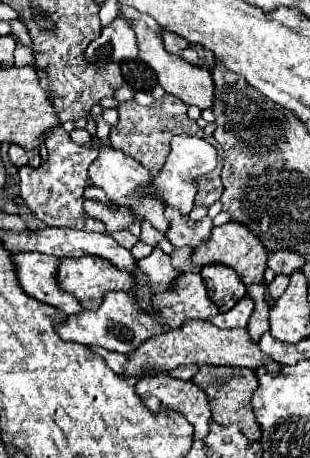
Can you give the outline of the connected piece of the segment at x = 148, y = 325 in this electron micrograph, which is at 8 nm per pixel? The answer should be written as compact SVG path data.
M114 291L114 293L106 293L106 299L102 301L102 307L92 313L92 311L82 311L78 315L72 315L66 319L66 323L58 325L58 335L64 341L72 341L72 343L82 343L82 345L98 345L98 347L106 347L108 351L116 351L116 353L132 353L136 351L146 339L152 339L156 335L162 335L164 327L162 323L158 323L156 319L152 319L138 303L138 299L134 295L122 293L122 291Z

